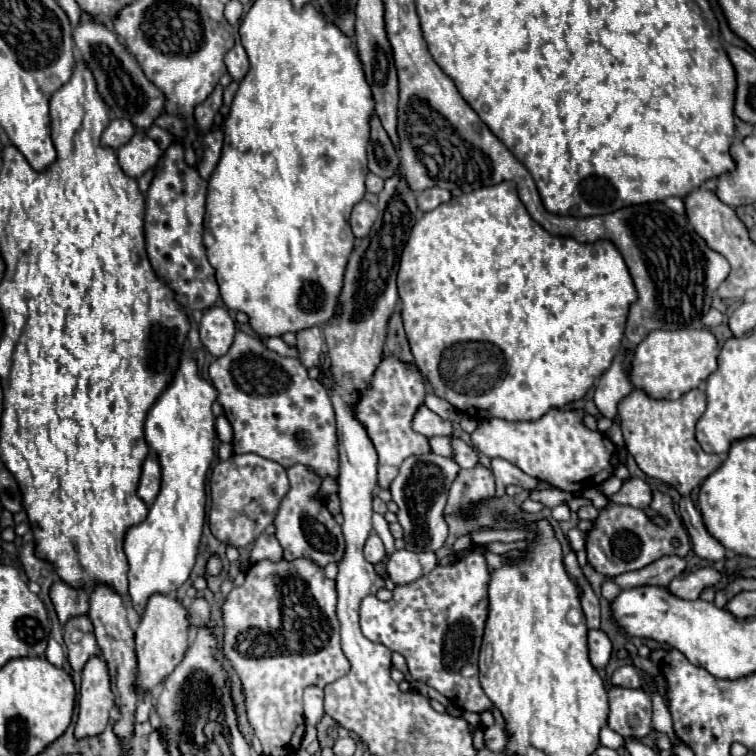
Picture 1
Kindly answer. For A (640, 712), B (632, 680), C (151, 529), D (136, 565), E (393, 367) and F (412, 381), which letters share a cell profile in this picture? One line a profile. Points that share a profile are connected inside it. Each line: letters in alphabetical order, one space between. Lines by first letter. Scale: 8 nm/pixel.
A
B
C D
E F

